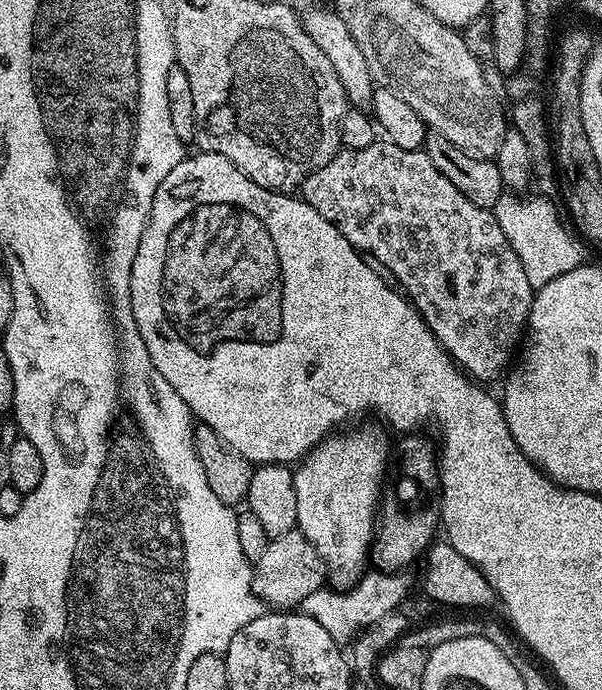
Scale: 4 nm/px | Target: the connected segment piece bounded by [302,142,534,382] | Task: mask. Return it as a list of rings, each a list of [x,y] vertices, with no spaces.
[[[387,142],[371,144],[366,146],[366,150],[344,148],[336,153],[333,160],[326,162],[326,166],[322,166],[317,172],[311,172],[307,176],[302,185],[302,199],[310,206],[314,206],[314,210],[318,210],[318,214],[322,214],[322,218],[326,218],[326,222],[333,224],[351,242],[353,248],[359,250],[365,257],[375,261],[403,289],[412,305],[424,317],[428,329],[436,335],[436,341],[448,351],[448,355],[471,379],[477,382],[488,382],[484,380],[496,379],[499,381],[505,375],[506,369],[514,360],[512,351],[515,350],[516,343],[518,343],[518,348],[522,337],[525,335],[528,315],[532,309],[534,290],[530,286],[530,278],[526,278],[526,270],[522,270],[522,262],[518,262],[518,254],[514,254],[506,234],[502,234],[502,226],[498,226],[495,215],[489,209],[474,206],[474,202],[470,202],[470,198],[466,198],[466,194],[462,194],[462,190],[458,190],[458,186],[454,186],[454,182],[450,182],[450,178],[442,175],[438,166],[434,166],[434,162],[430,162],[427,152],[423,150],[402,150],[402,146],[394,146]]]

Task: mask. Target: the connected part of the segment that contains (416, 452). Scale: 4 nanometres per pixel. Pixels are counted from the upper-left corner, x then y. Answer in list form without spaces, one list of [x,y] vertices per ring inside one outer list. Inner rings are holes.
[[[408,434],[394,448],[394,467],[382,489],[370,560],[381,572],[399,573],[411,560],[427,553],[437,539],[440,518],[440,465],[438,452],[424,434]]]

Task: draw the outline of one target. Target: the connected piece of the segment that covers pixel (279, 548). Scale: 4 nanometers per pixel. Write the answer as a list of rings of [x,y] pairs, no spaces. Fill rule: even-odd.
[[[298,530],[271,537],[262,558],[254,561],[252,588],[265,605],[276,610],[299,609],[300,604],[310,598],[310,594],[325,587],[325,584],[326,573],[322,558],[318,550],[310,546],[310,542]]]

